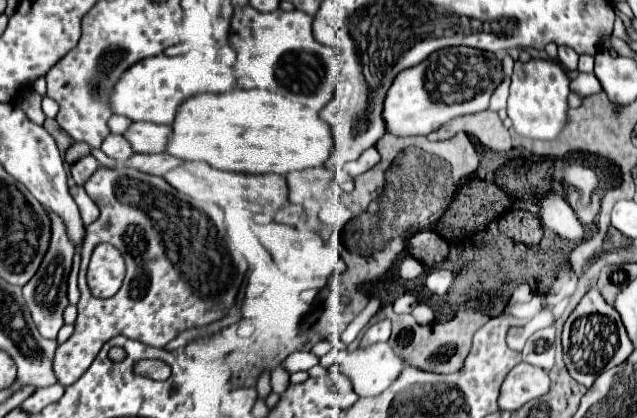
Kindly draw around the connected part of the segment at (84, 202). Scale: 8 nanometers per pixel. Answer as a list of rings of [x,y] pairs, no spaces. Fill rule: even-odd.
[[[71,187],[71,195],[73,195],[73,199],[75,199],[75,203],[77,203],[79,211],[81,211],[81,217],[85,221],[85,225],[91,225],[99,217],[97,205],[89,199],[89,195],[85,193],[83,187]]]

